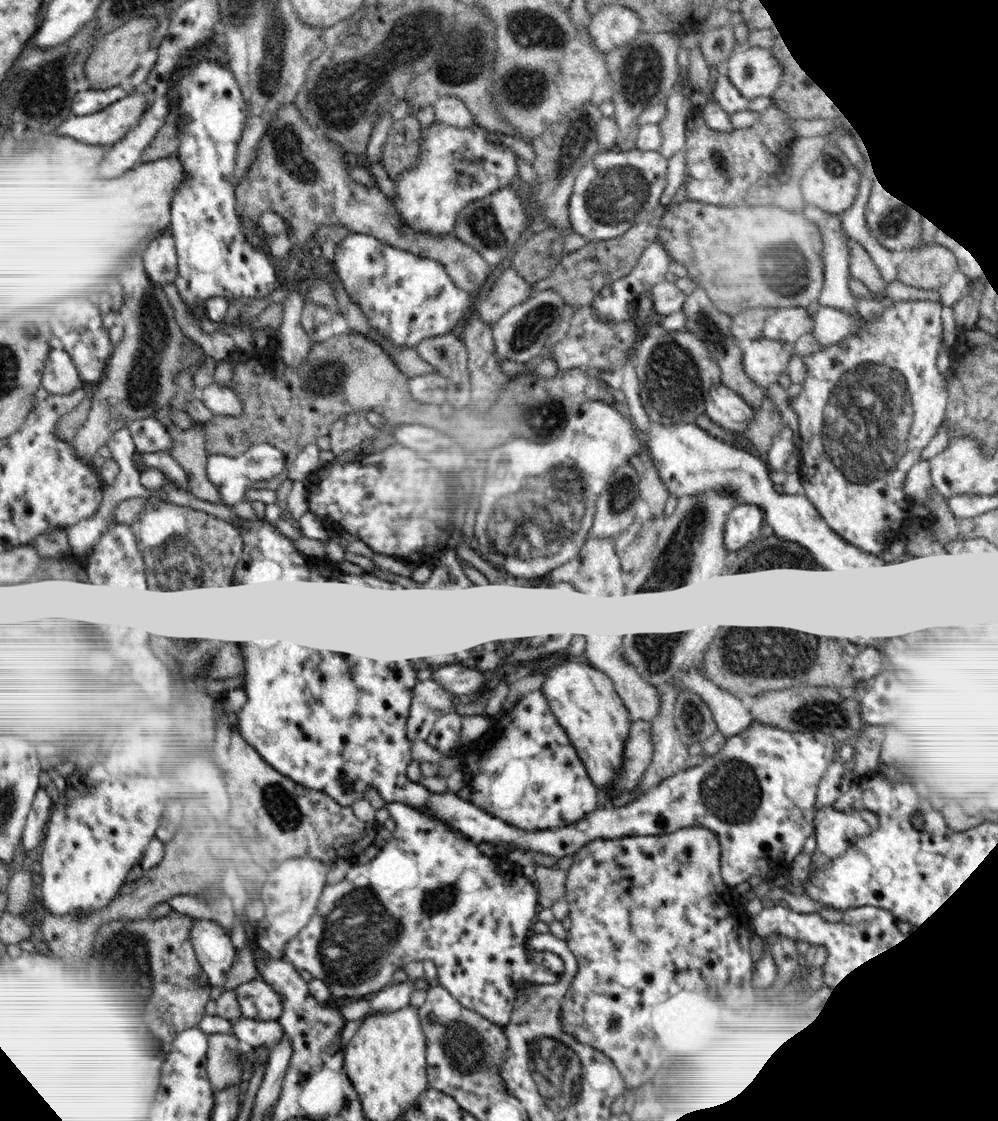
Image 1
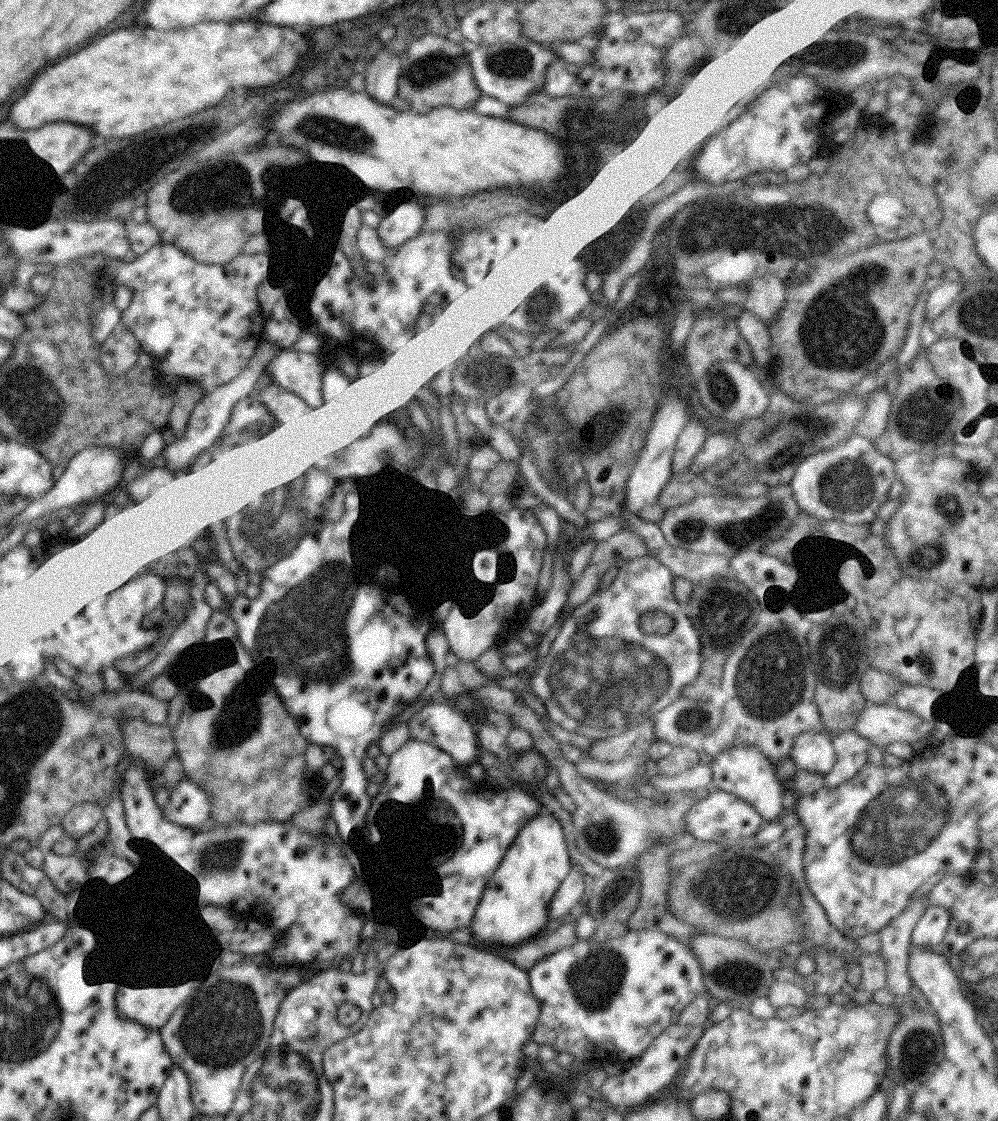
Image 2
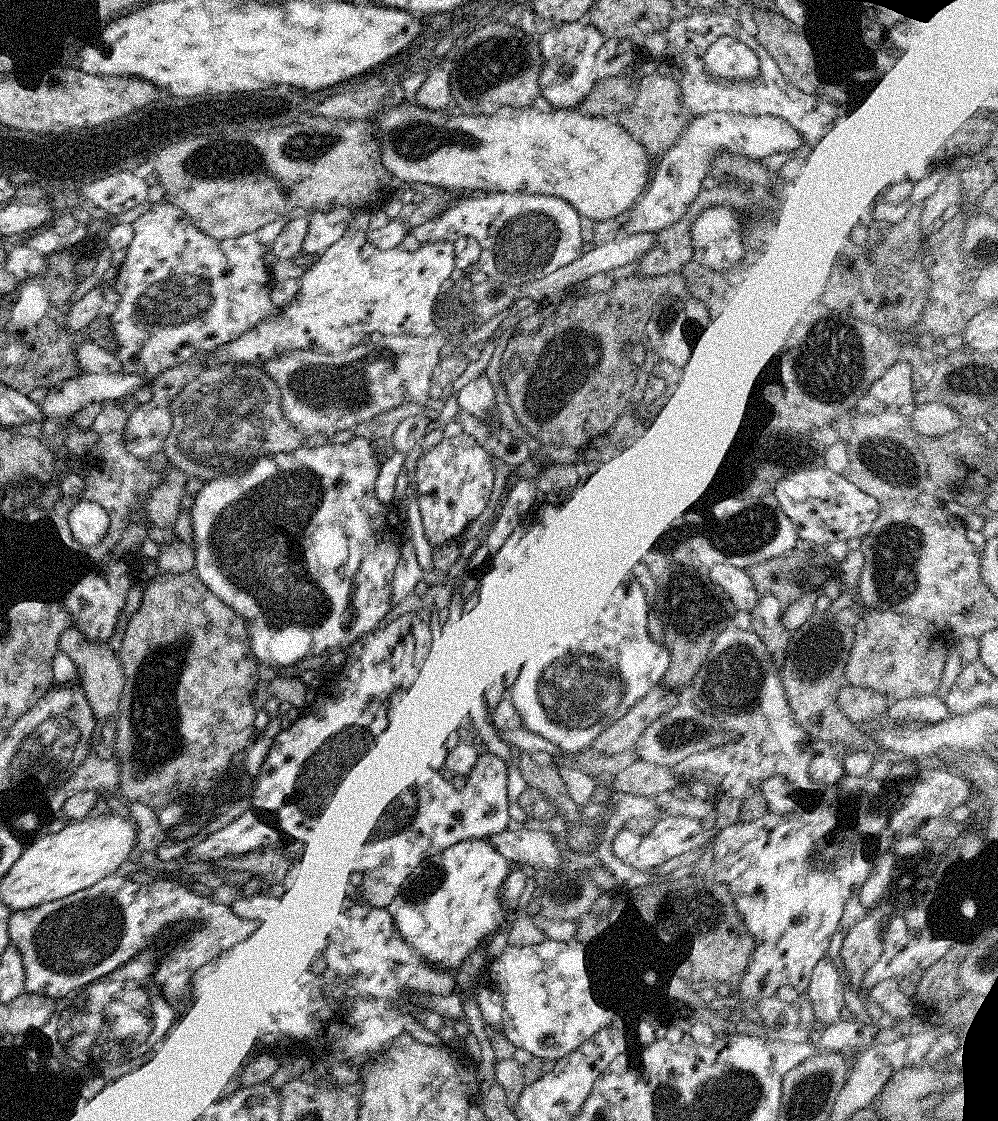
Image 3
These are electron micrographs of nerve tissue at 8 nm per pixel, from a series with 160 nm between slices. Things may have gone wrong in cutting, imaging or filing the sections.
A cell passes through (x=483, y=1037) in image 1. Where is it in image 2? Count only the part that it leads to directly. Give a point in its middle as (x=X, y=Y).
(x=227, y=1024)

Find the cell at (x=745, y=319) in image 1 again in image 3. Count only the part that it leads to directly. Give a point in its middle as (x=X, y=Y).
(x=860, y=705)

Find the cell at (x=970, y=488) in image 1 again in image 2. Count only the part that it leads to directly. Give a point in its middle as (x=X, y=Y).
(x=989, y=906)

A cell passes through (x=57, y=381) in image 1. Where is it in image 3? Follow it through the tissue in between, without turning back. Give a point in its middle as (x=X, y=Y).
(x=286, y=249)

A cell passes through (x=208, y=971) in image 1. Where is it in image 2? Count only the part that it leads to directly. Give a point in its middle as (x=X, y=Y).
(x=79, y=822)

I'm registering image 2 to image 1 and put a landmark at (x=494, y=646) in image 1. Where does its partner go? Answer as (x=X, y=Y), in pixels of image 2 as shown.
(x=509, y=719)

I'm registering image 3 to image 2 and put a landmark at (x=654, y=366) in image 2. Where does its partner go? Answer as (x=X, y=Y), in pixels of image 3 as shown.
(x=610, y=313)

